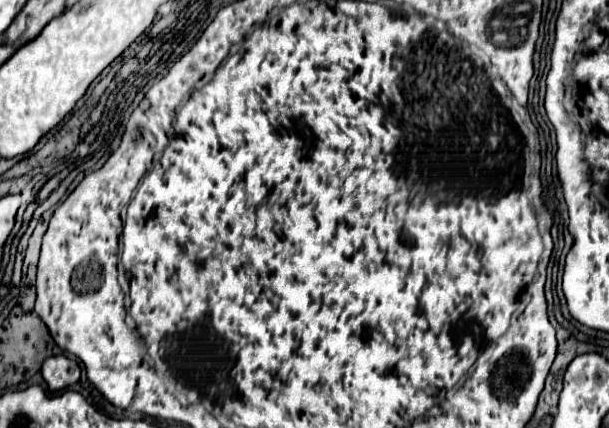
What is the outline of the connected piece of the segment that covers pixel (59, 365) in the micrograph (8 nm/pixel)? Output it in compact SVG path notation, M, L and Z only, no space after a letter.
M61 354L61 356L51 356L43 362L41 376L47 382L49 390L57 392L57 390L73 386L81 378L81 370L79 370L77 362L73 362Z

